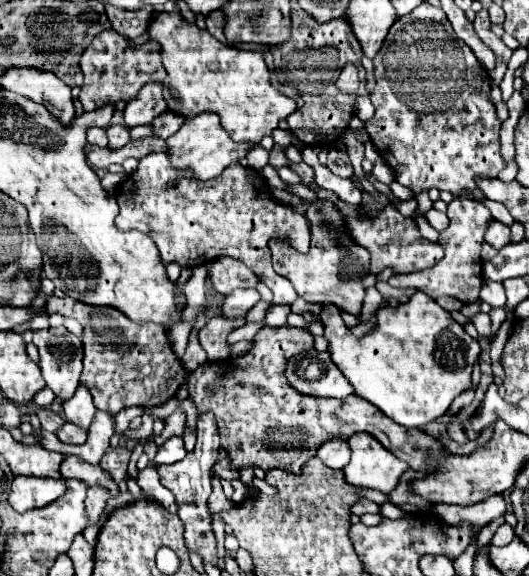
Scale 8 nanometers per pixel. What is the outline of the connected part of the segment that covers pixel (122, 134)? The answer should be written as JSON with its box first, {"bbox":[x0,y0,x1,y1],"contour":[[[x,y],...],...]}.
{"bbox":[106,125,130,149],"contour":[[[110,125],[106,131],[108,131],[108,141],[112,149],[120,149],[122,145],[130,143],[130,133],[126,125]]]}

